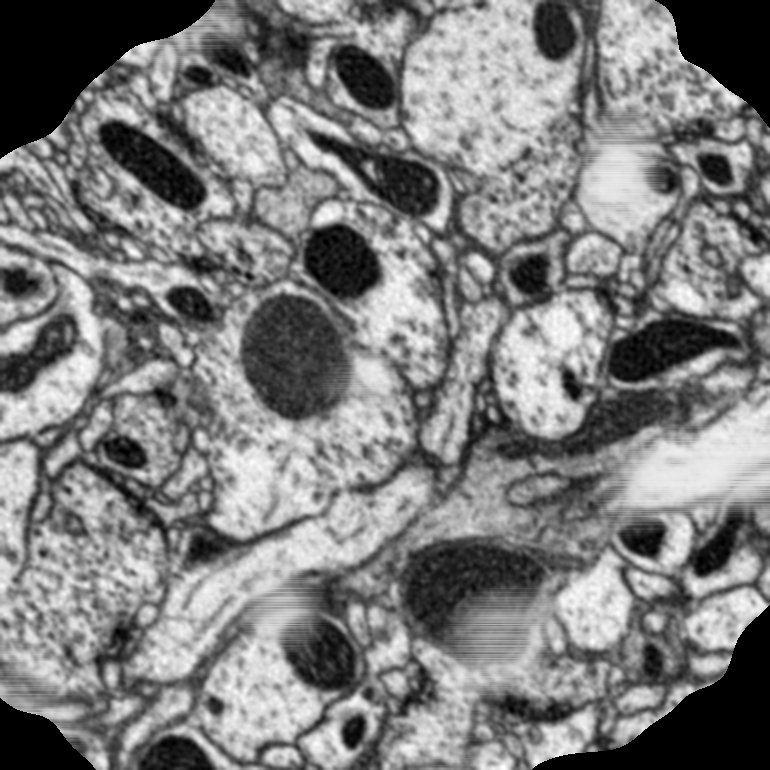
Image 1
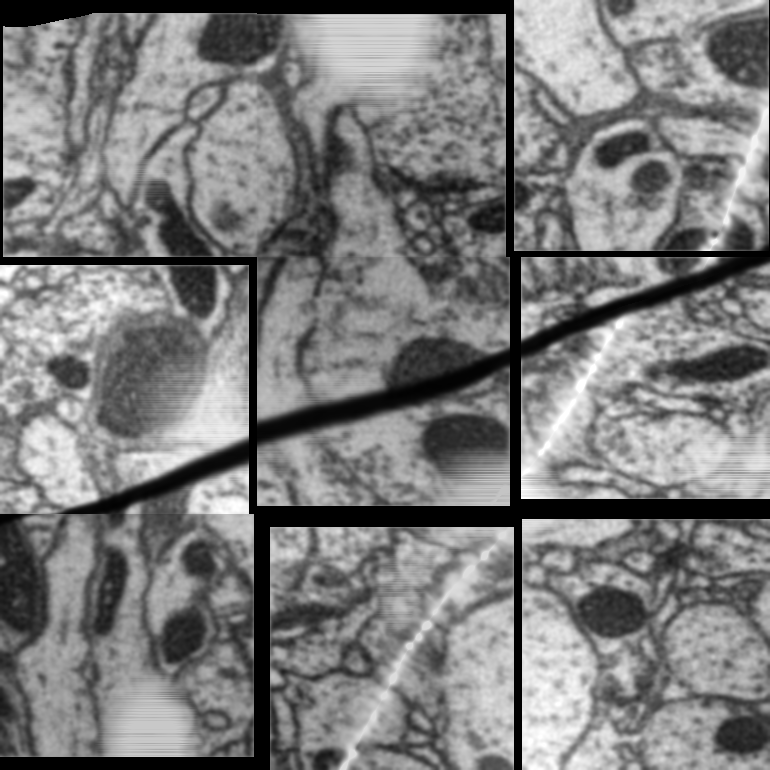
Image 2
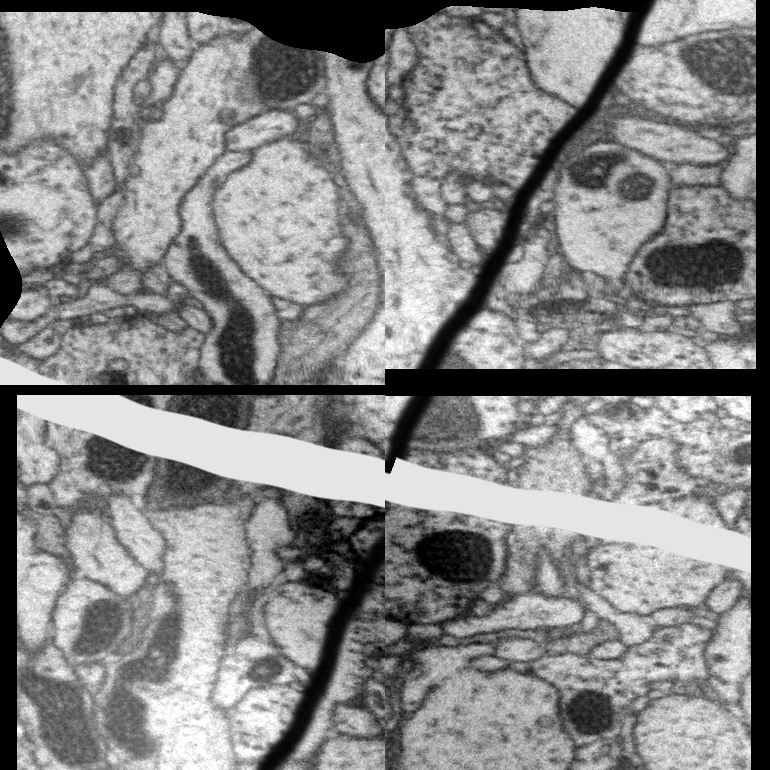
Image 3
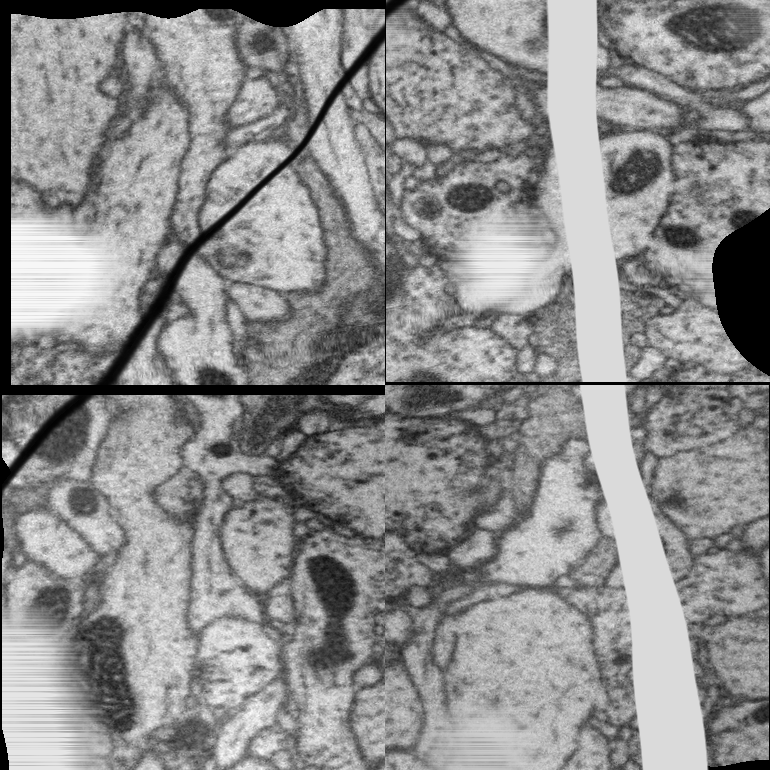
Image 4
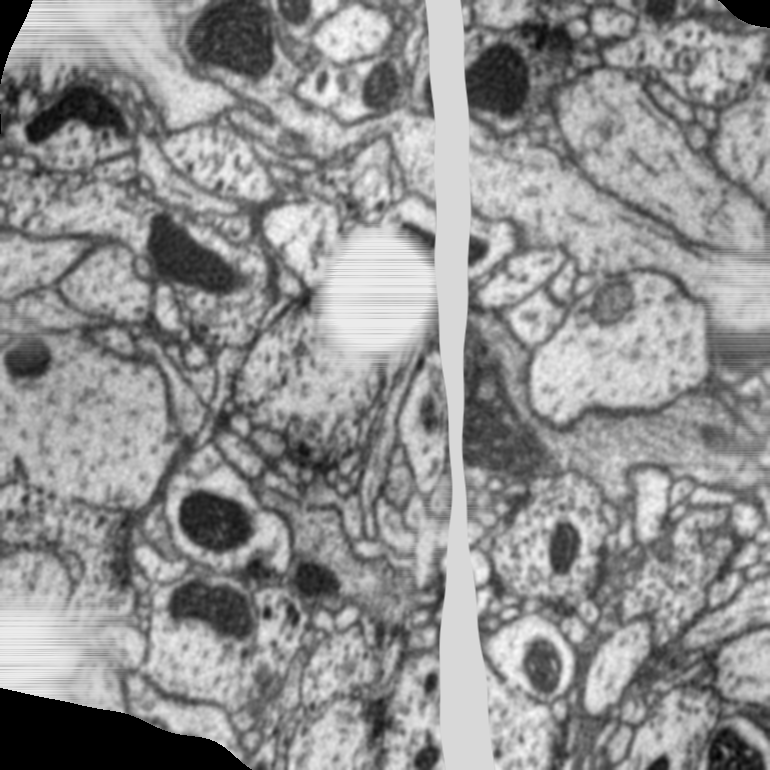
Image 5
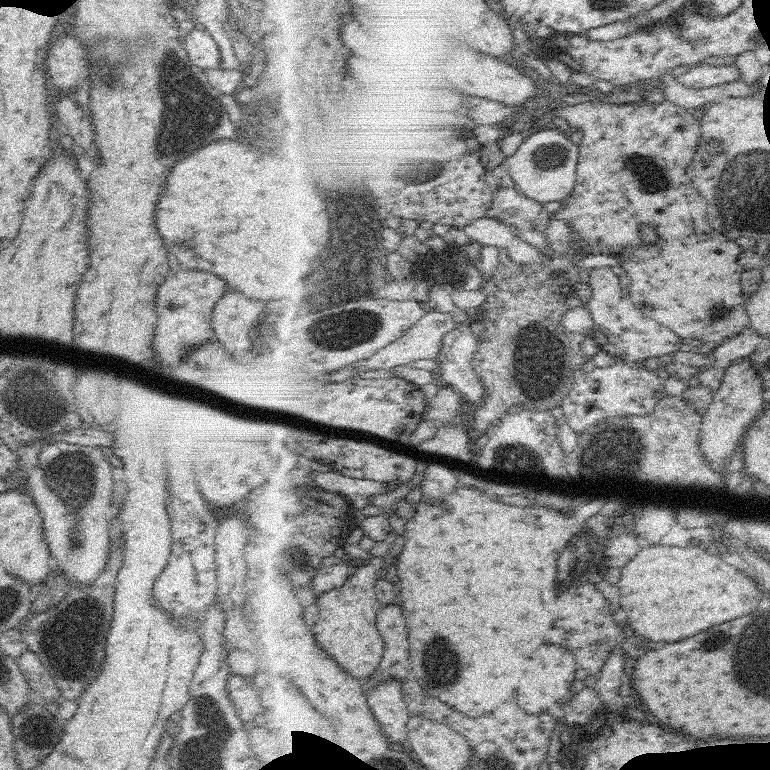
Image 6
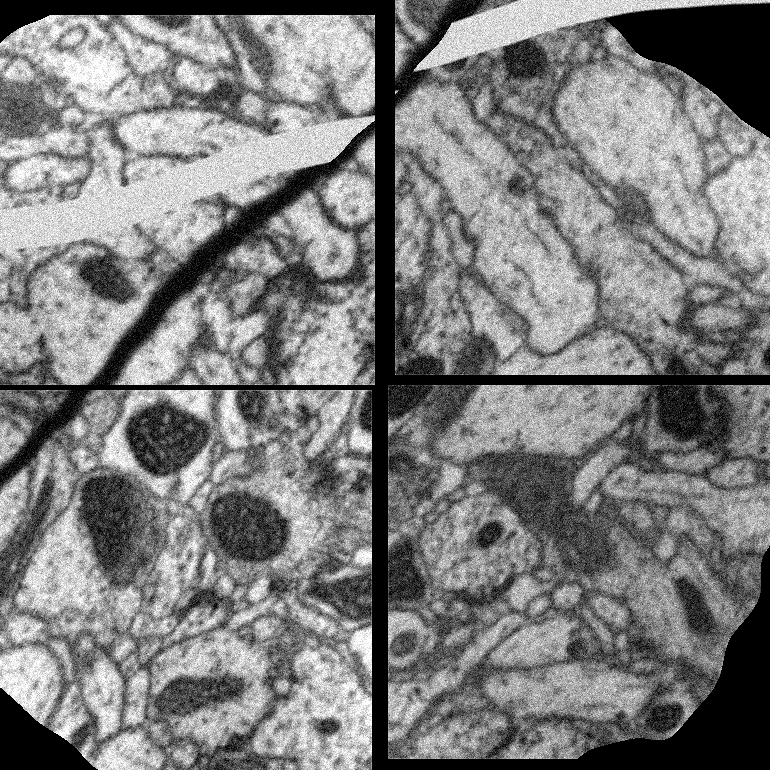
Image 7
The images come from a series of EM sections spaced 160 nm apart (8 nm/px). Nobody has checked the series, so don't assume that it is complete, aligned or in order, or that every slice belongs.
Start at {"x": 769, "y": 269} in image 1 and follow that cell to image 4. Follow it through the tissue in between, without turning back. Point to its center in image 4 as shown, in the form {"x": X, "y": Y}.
{"x": 259, "y": 713}

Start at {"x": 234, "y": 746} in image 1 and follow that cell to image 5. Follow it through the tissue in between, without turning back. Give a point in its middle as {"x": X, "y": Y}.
{"x": 632, "y": 346}

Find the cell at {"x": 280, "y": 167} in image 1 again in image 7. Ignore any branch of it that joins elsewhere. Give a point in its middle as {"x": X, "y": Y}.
{"x": 86, "y": 574}

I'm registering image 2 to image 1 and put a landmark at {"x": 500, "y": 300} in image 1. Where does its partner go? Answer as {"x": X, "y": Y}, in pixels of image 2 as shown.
{"x": 345, "y": 555}

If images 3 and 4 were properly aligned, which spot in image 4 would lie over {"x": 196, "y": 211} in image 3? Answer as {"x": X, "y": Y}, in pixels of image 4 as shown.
{"x": 171, "y": 212}

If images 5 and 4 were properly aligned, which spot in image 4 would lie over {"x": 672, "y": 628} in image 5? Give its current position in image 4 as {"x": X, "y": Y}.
{"x": 484, "y": 64}

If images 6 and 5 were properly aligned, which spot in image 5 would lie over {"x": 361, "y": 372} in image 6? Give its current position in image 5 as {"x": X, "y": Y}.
{"x": 382, "y": 411}

